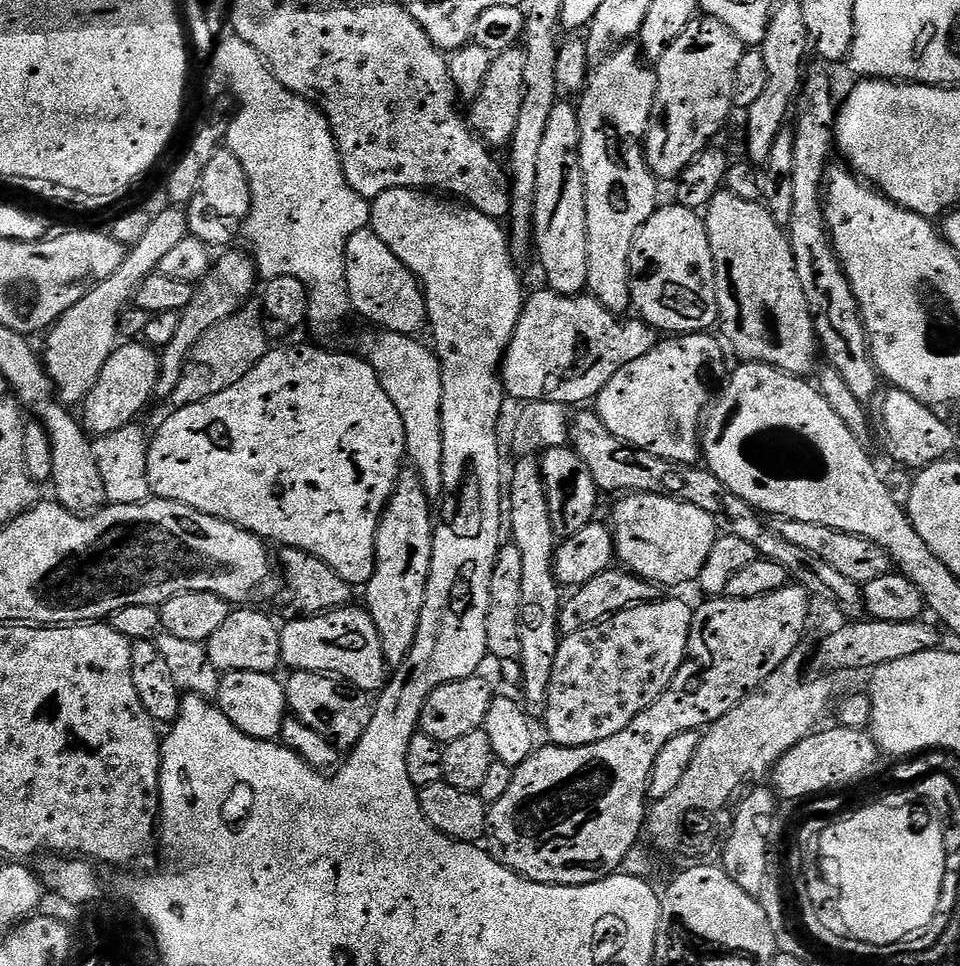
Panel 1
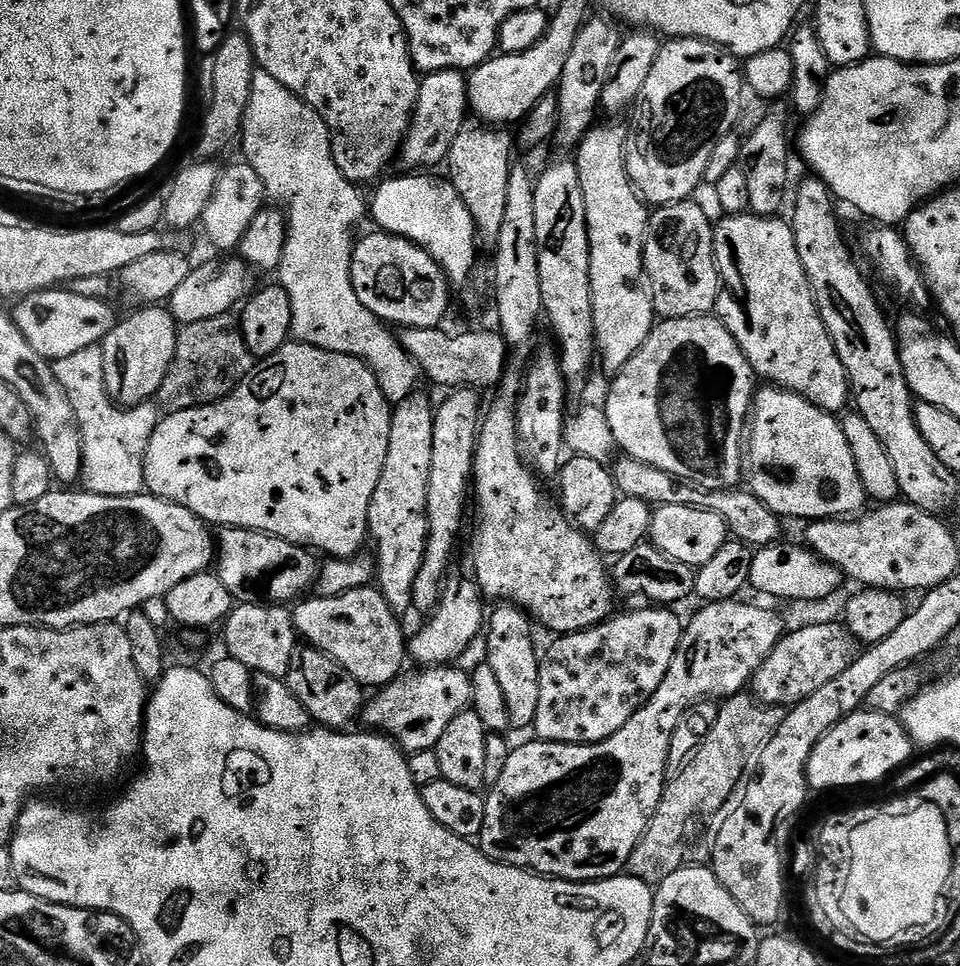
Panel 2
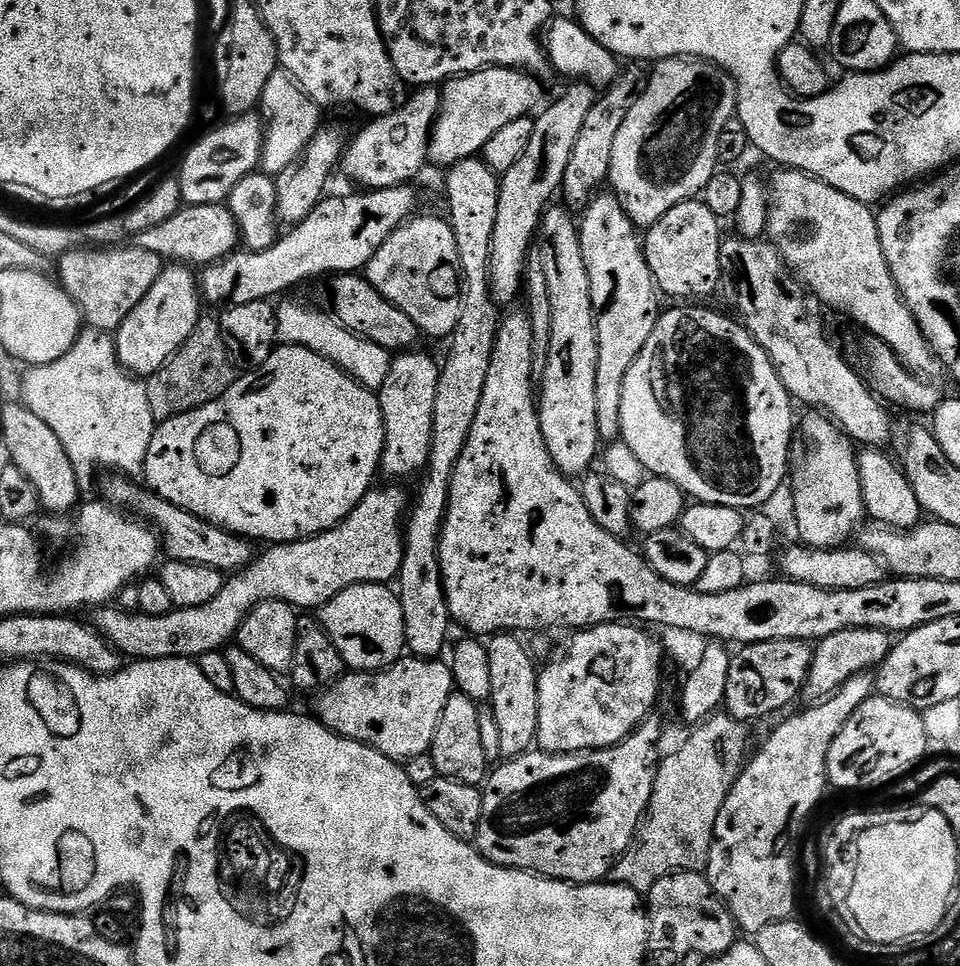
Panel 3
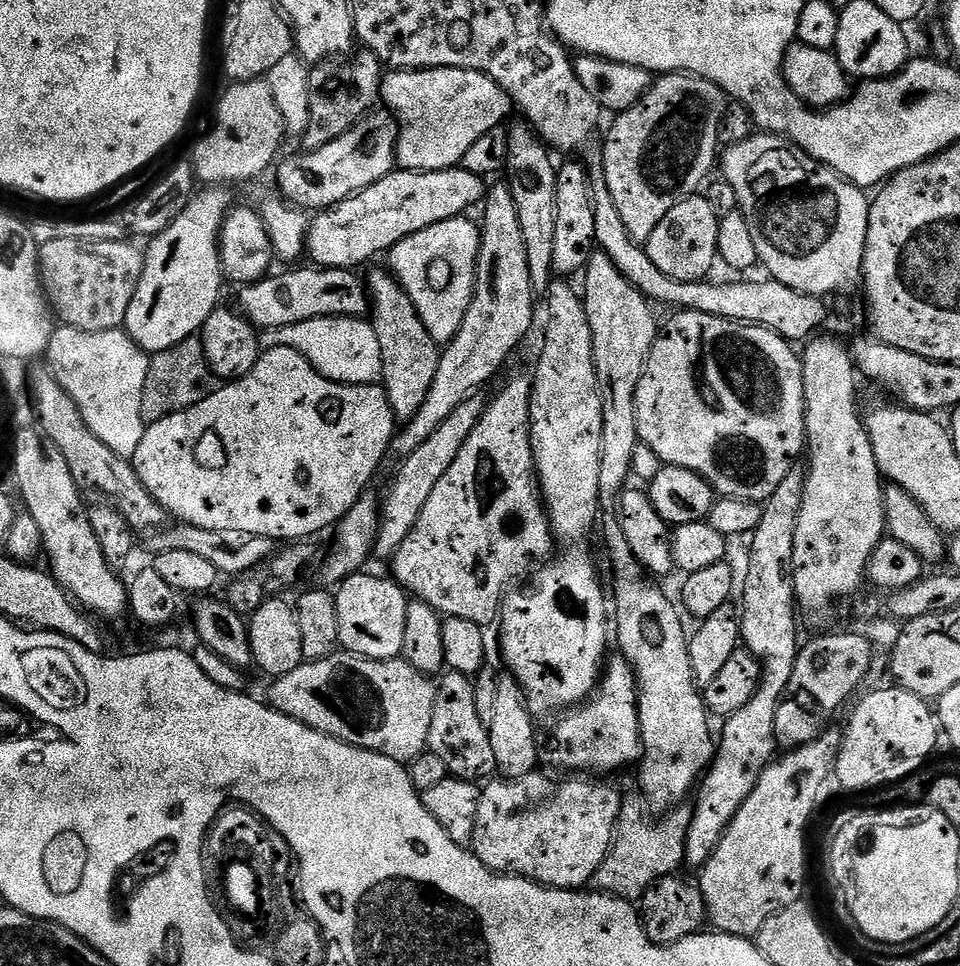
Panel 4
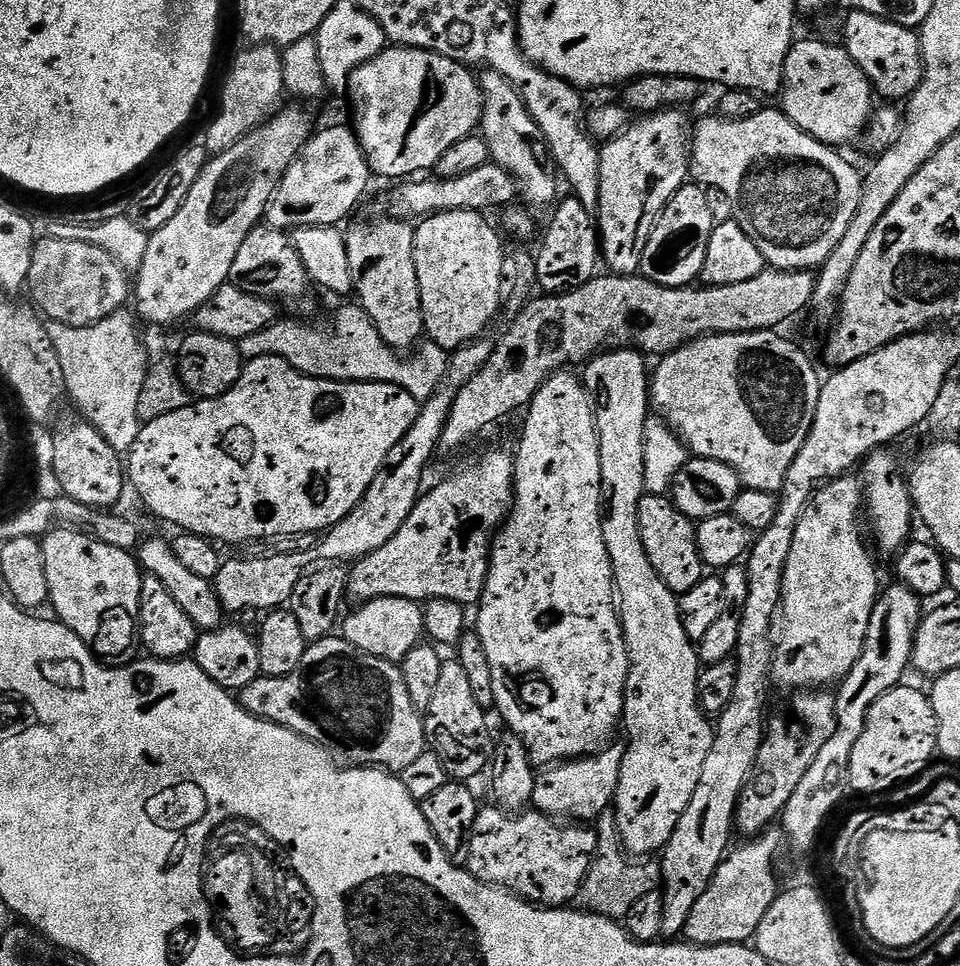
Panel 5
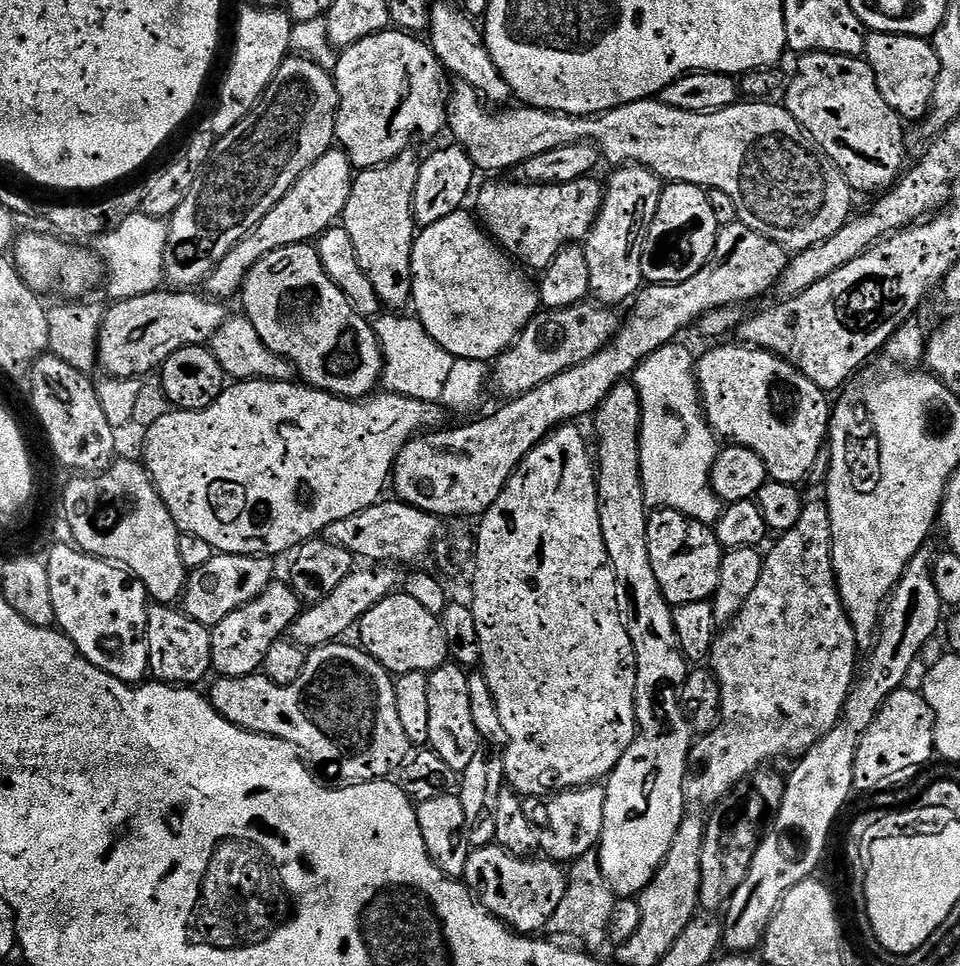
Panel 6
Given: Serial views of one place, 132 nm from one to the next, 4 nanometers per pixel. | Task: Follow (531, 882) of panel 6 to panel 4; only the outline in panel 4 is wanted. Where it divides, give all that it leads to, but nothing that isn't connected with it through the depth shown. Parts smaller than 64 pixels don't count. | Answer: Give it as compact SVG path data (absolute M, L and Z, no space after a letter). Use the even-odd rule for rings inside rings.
M537 770L517 780L496 778L493 784L483 785L471 851L492 872L525 876L550 888L583 889L593 883L598 866L602 866L612 848L622 795L614 785L603 784L600 778L551 780L542 772Z

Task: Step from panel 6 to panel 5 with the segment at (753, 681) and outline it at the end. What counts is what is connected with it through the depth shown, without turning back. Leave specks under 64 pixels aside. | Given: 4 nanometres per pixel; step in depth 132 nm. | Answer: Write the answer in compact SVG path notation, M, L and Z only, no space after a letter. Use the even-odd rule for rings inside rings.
M845 474L836 480L828 480L814 493L802 518L798 518L798 530L794 530L790 558L786 558L786 570L782 574L780 610L774 621L771 679L788 688L784 690L835 685L850 674L866 642L870 614L882 591L882 583L880 584L880 576L876 573L876 564L872 561L872 552L868 549L869 541L866 536L864 541L864 536L860 533L864 488L861 481L859 484L854 477L855 475Z

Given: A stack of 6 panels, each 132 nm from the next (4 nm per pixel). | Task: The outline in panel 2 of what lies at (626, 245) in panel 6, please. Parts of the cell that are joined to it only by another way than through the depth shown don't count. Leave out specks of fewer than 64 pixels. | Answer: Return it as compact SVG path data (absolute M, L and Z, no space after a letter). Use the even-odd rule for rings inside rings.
M678 36L661 43L658 59L642 86L642 94L636 99L628 143L624 146L628 177L645 204L681 204L695 197L696 187L704 184L706 166L710 154L714 154L714 146L718 146L721 136L737 127L740 95L745 95L745 92L741 61L727 48L709 40L699 40L696 36Z

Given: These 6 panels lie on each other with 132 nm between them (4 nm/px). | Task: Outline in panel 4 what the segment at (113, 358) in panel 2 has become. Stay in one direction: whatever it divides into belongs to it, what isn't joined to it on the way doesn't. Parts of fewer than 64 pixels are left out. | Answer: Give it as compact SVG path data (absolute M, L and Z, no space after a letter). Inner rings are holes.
M208 186L197 191L192 201L162 230L162 234L151 237L149 248L144 252L144 269L138 282L138 290L134 290L134 298L130 302L130 310L126 310L123 329L130 339L141 350L155 354L162 350L170 350L178 346L186 338L197 335L203 328L206 318L221 303L220 283L225 283L226 277L220 270L220 231L224 219L228 216L234 201L227 187Z

